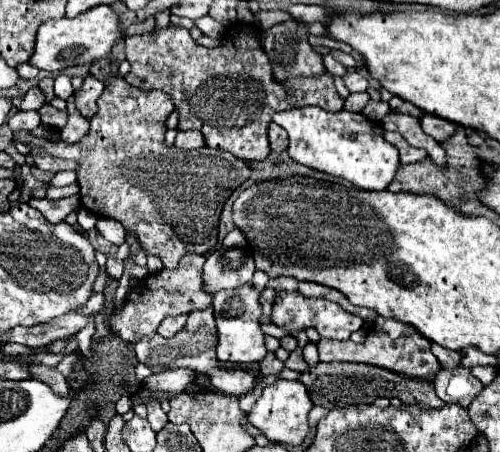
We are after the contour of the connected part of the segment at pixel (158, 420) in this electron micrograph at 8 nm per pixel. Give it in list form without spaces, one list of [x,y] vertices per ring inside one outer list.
[[[148,401],[146,407],[148,407],[148,417],[146,419],[150,421],[150,427],[154,431],[160,431],[168,423],[168,415],[162,411],[162,407],[160,407],[158,401]]]

